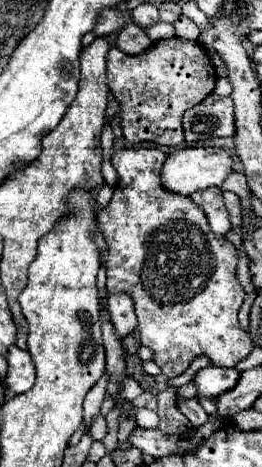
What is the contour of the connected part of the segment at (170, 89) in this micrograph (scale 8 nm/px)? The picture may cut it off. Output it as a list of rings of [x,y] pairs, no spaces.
[[[179,36],[159,40],[149,50],[129,56],[111,48],[107,56],[107,84],[119,102],[123,138],[131,144],[153,142],[157,146],[183,144],[183,112],[197,106],[215,88],[215,64],[205,48]]]

